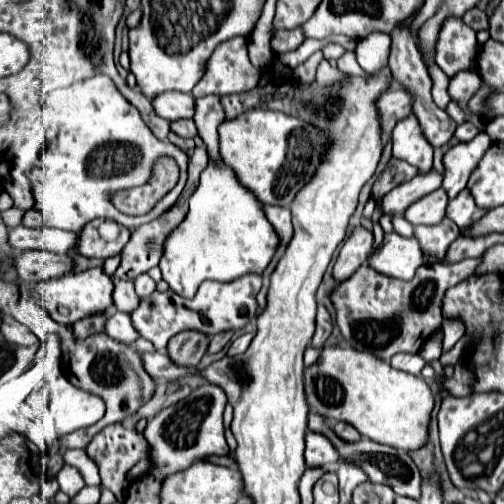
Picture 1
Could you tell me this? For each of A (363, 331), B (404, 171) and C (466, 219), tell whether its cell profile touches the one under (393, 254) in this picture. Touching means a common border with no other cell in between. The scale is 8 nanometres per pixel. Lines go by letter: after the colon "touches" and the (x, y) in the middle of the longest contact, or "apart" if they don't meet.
A: touches (389, 275)
B: apart
C: apart

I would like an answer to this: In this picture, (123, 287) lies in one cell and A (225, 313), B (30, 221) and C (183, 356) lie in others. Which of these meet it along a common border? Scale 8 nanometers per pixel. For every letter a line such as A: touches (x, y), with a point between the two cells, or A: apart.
A: touches (134, 306)
B: apart
C: apart

